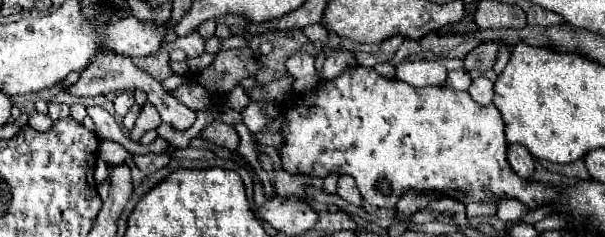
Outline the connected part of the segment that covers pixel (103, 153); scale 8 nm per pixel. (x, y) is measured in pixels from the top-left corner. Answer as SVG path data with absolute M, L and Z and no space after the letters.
M102 141L98 153L100 153L100 159L110 161L110 163L114 163L114 165L130 163L130 159L132 159L132 153L128 153L122 145L118 145L118 143L114 143L114 141Z

